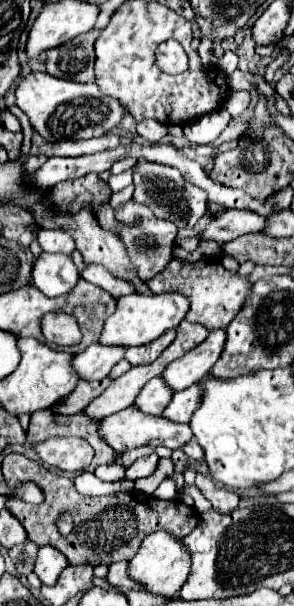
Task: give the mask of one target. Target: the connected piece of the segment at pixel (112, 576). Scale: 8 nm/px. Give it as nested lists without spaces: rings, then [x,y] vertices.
[[[126,561],[122,563],[114,563],[108,567],[108,575],[106,579],[112,583],[112,585],[122,585],[122,587],[130,587],[130,589],[138,589],[138,585],[134,585],[134,581],[130,581],[126,577]]]

